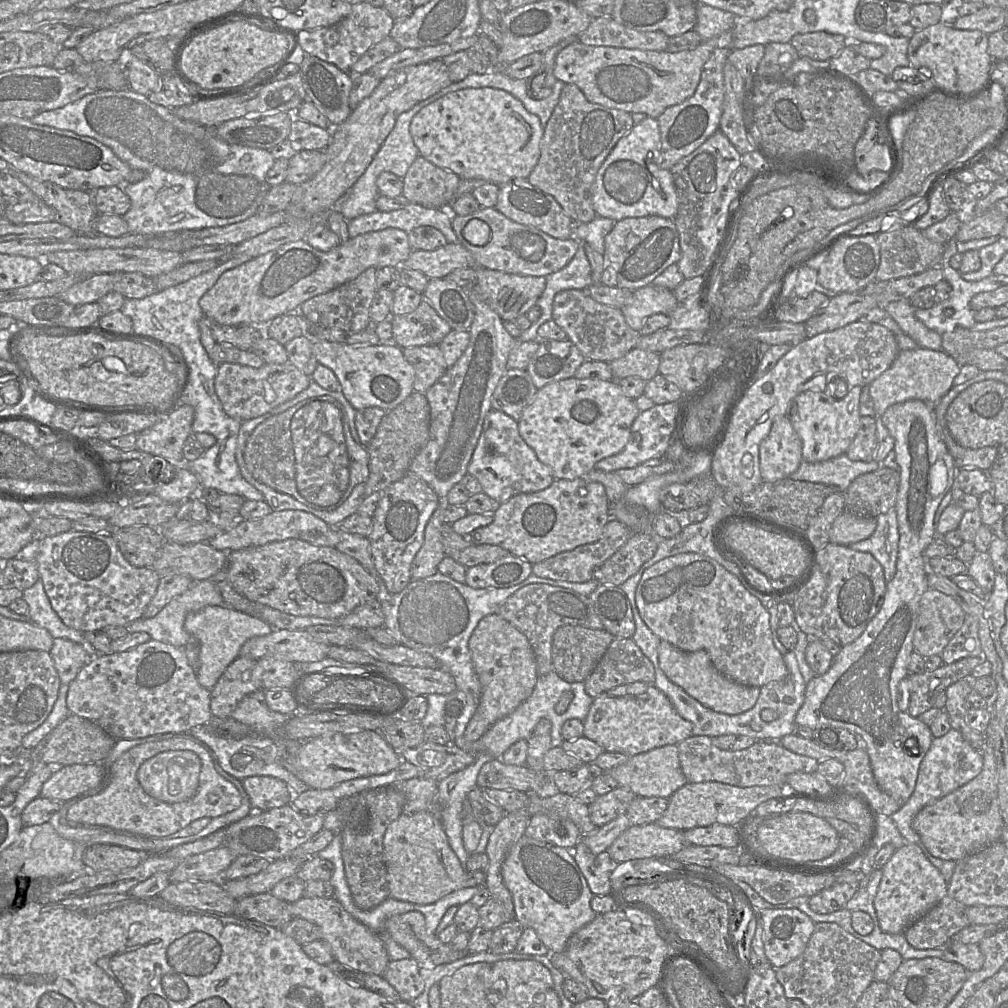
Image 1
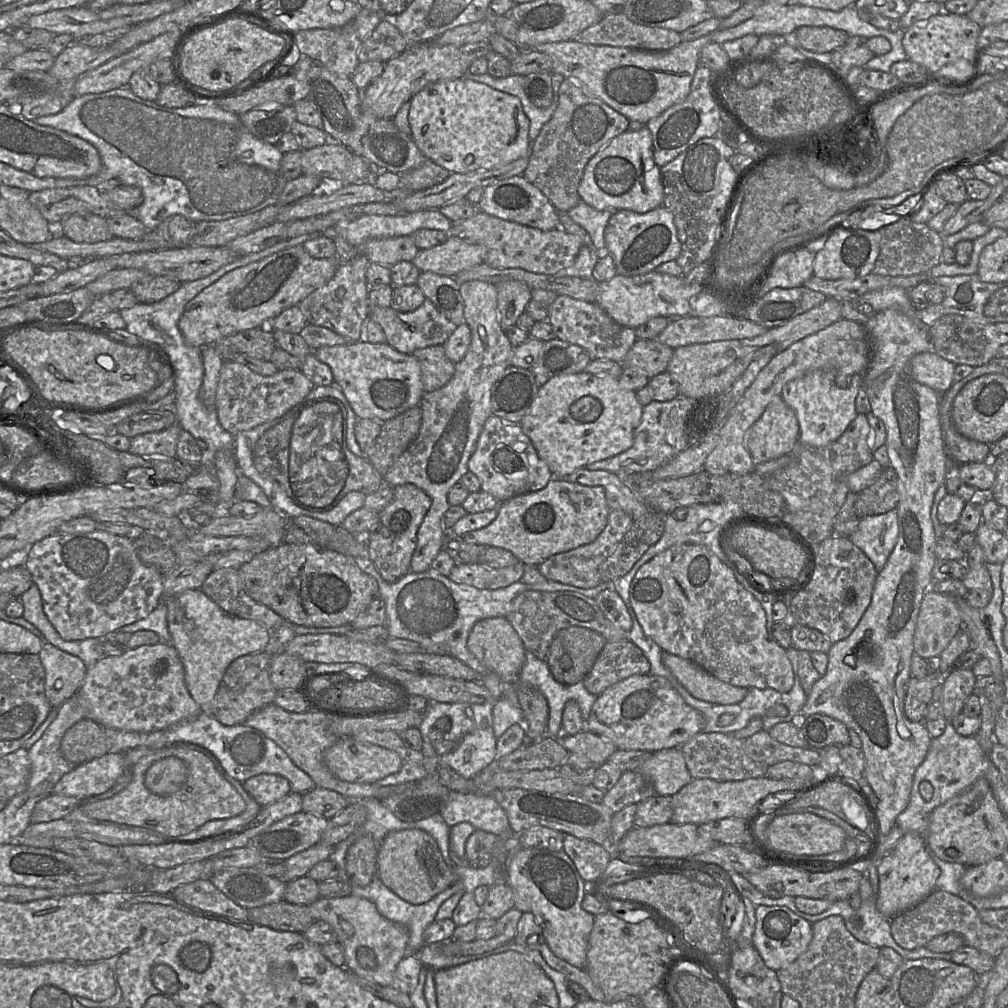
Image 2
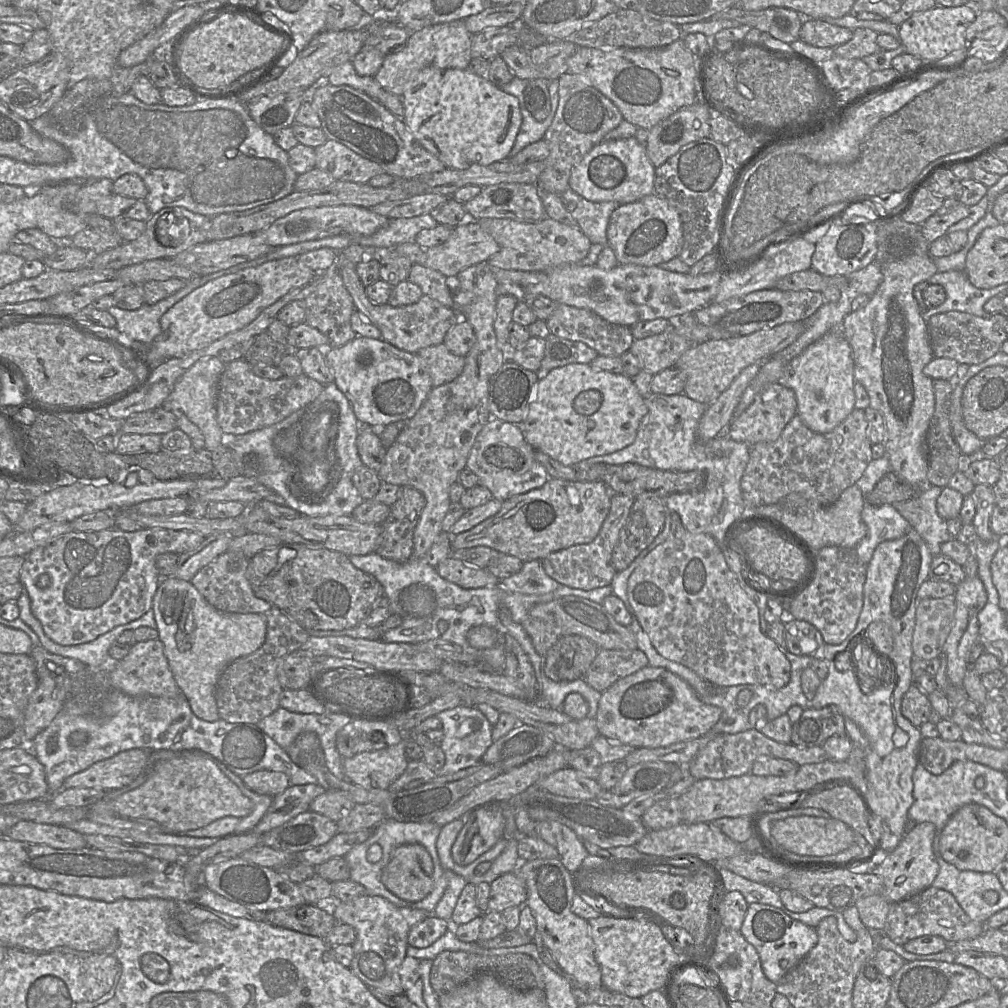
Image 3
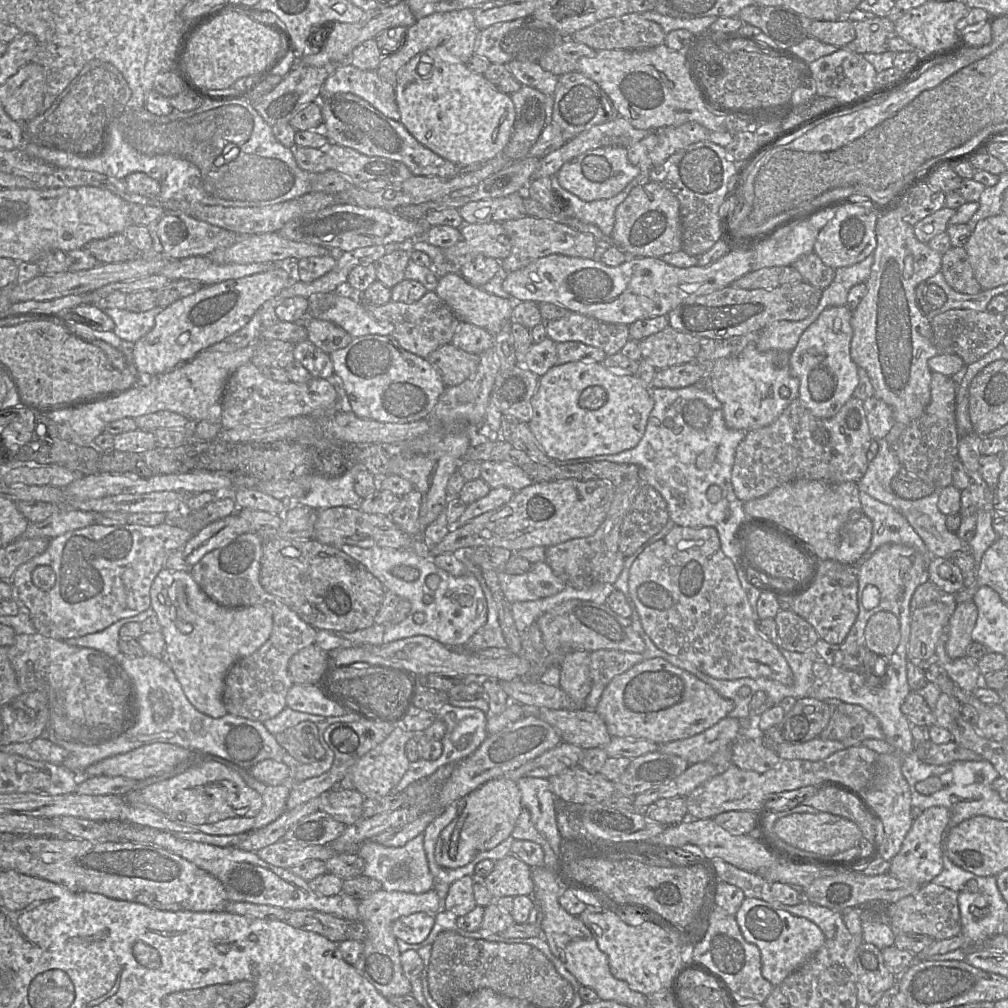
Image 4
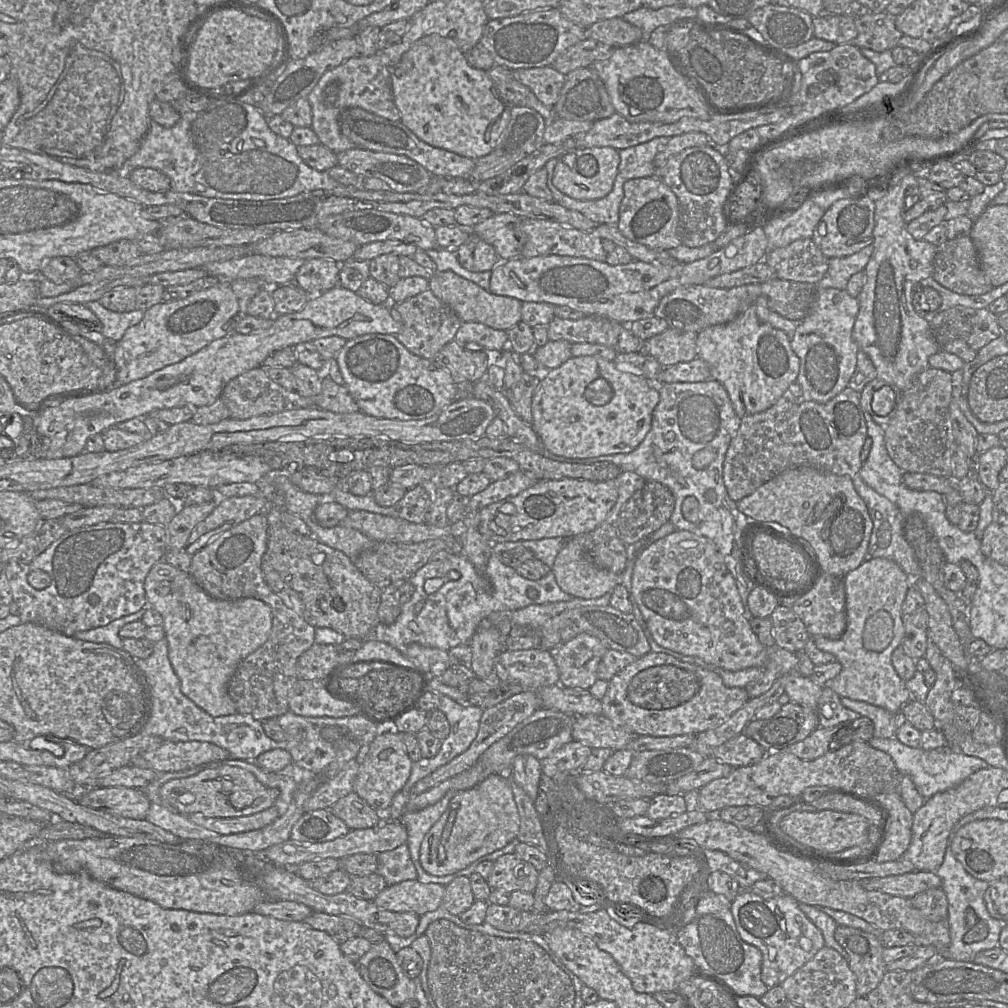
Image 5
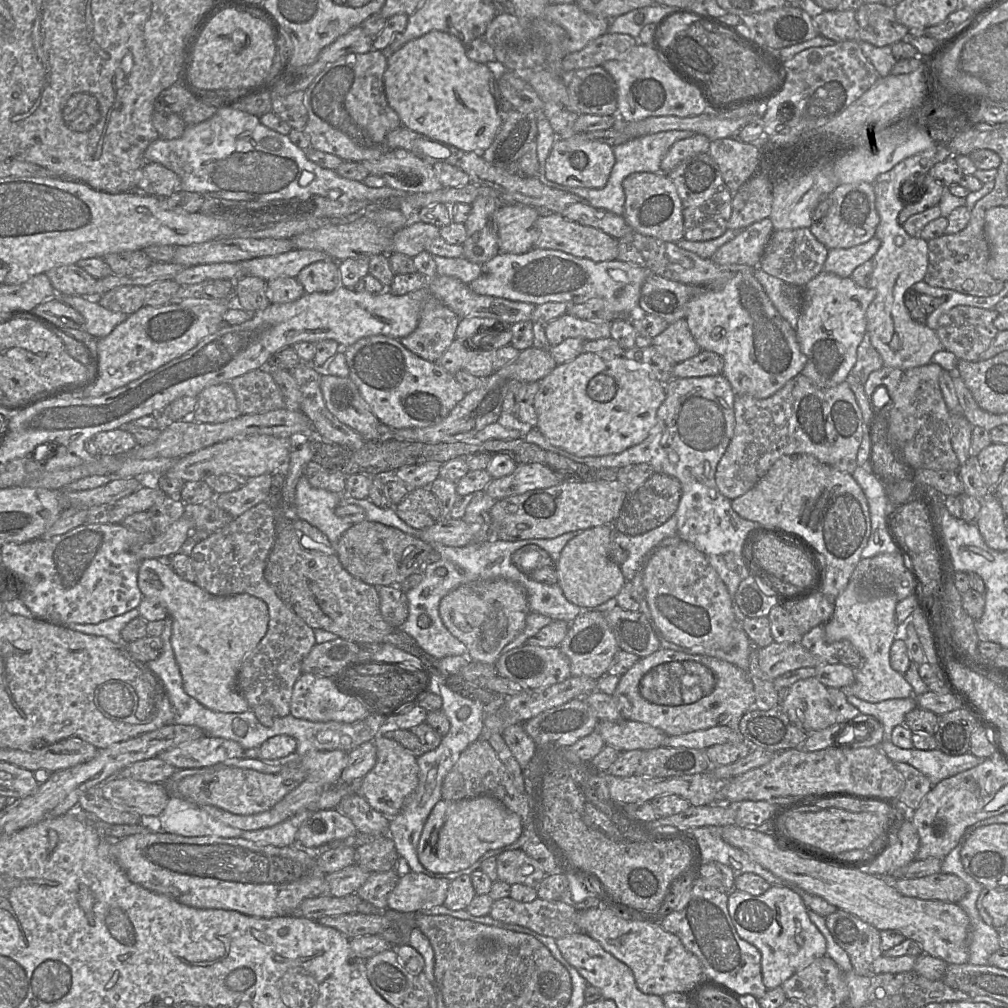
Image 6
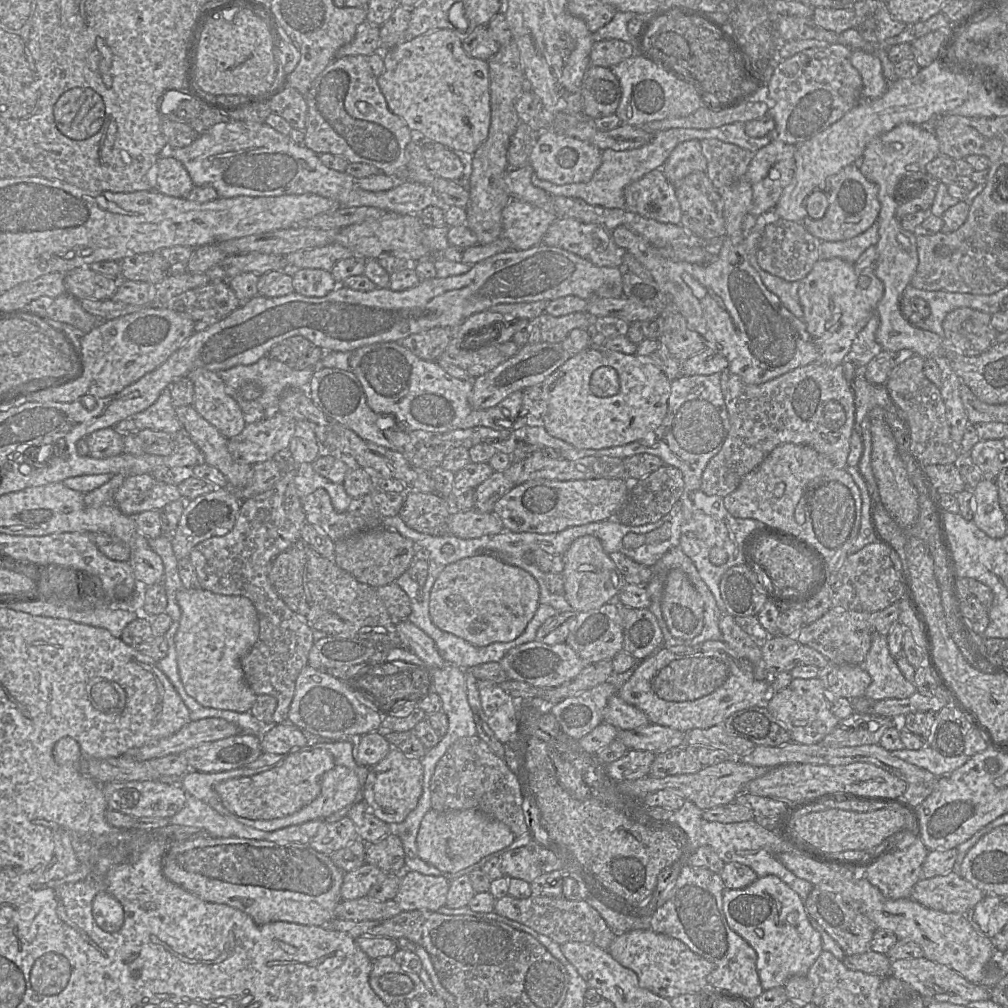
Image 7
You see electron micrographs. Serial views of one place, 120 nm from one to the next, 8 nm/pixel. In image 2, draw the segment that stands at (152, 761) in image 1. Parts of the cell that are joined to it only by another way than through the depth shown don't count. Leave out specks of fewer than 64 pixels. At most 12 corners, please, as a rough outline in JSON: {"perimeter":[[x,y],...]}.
{"perimeter":[[177,757],[154,762],[146,788],[159,796],[179,791],[187,768]]}

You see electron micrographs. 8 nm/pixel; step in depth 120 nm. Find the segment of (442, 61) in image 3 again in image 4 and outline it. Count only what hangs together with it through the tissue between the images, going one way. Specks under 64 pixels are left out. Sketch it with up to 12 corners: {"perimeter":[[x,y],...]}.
{"perimeter":[[472,9],[434,13],[407,28],[376,72],[395,87],[418,53],[444,46],[467,63],[480,31]]}

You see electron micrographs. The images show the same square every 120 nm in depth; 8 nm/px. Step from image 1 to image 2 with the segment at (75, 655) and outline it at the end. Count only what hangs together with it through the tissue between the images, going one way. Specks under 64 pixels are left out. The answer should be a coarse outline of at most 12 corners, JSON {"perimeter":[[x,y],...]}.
{"perimeter":[[50,643],[39,653],[51,708],[75,696],[88,666]]}

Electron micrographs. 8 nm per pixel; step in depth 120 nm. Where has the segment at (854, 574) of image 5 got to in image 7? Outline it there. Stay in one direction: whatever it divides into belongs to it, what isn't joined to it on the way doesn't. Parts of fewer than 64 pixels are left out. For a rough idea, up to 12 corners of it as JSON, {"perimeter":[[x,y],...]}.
{"perimeter":[[872,633],[862,666],[864,696],[903,699],[917,690],[899,669],[885,635]]}

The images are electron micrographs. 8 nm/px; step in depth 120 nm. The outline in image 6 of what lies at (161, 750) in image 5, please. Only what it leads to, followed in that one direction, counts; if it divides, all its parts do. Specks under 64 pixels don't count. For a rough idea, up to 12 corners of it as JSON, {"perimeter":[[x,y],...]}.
{"perimeter":[[203,736],[161,752],[176,769],[247,755],[233,740]]}

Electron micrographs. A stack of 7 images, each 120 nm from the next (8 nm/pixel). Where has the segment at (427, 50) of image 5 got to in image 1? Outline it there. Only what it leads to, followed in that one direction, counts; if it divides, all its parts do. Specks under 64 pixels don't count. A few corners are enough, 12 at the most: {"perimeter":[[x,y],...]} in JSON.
{"perimeter":[[490,87],[447,93],[410,133],[462,180],[527,179],[538,116]]}

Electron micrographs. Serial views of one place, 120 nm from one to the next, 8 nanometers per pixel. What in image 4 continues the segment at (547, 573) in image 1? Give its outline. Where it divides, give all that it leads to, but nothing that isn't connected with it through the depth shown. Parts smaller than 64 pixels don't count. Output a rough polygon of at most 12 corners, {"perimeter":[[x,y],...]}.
{"perimeter":[[642,485],[615,487],[591,536],[546,548],[557,576],[614,584],[626,559],[621,525]]}

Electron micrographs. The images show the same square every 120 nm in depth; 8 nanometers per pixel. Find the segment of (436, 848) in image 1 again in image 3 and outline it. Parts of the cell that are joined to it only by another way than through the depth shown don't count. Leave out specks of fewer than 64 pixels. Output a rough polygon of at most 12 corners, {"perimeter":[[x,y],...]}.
{"perimeter":[[397,847],[382,884],[408,902],[434,888],[425,847]]}

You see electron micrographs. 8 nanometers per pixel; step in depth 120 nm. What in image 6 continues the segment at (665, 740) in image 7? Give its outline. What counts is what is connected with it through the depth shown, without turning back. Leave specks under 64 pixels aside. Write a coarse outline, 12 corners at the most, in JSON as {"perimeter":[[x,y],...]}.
{"perimeter":[[631,720],[599,721],[593,732],[620,752],[655,749],[668,737]]}

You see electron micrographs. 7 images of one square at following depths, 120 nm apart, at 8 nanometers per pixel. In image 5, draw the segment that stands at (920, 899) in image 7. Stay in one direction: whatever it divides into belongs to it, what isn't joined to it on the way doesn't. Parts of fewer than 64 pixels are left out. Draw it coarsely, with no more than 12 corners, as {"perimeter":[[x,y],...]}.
{"perimeter":[[930,871],[861,879],[866,890],[907,899],[942,886]]}

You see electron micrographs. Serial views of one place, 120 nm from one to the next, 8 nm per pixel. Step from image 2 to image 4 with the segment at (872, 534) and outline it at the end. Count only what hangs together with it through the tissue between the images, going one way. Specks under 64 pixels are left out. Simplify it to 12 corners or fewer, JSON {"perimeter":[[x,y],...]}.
{"perimeter":[[863,491],[873,524],[861,562],[886,543],[909,546],[928,562],[922,538],[901,513]]}

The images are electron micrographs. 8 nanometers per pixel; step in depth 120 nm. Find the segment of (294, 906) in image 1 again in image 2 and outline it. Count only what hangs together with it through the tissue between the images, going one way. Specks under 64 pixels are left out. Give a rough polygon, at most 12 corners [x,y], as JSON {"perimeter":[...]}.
{"perimeter":[[354,895],[308,905],[351,973],[392,986],[409,930]]}

